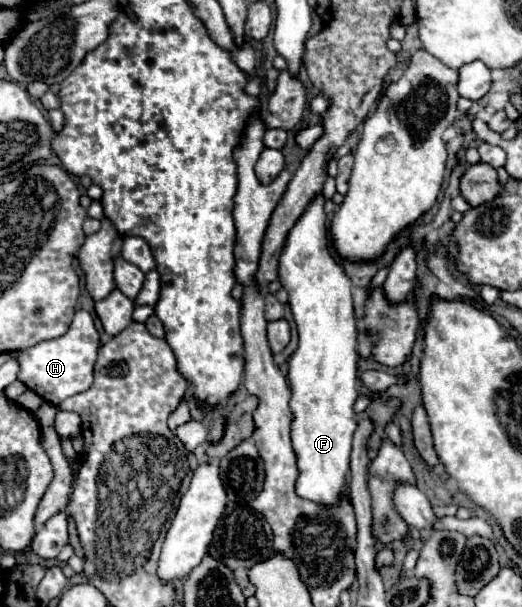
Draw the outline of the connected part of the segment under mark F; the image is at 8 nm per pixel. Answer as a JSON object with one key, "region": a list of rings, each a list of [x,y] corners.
{"region":[[[319,195],[289,231],[279,259],[279,281],[289,293],[299,331],[299,347],[289,359],[287,375],[293,413],[291,443],[299,469],[295,493],[319,505],[337,505],[347,485],[351,439],[357,429],[353,405],[359,397],[359,353],[351,281],[329,253],[323,203]]]}

